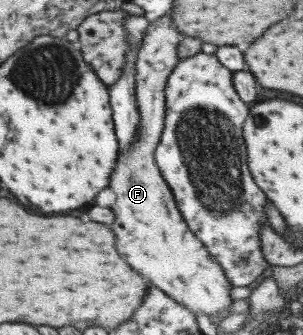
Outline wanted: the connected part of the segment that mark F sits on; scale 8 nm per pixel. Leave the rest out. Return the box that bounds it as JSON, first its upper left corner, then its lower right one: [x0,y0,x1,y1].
[109,16,233,318]

